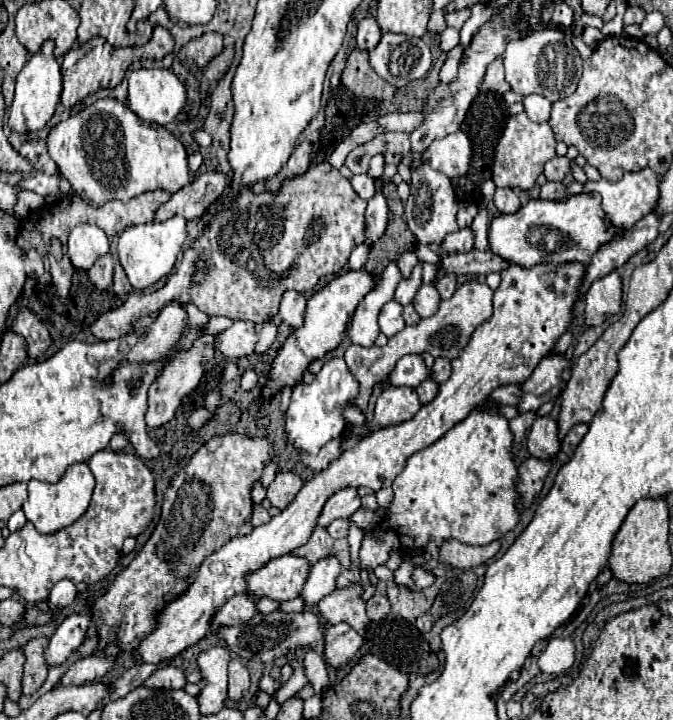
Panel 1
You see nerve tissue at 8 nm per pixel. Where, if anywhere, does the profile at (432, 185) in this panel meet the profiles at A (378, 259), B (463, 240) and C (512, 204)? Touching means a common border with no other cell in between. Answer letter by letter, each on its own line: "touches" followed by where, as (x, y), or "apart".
A: touches (407, 225)
B: touches (449, 235)
C: apart

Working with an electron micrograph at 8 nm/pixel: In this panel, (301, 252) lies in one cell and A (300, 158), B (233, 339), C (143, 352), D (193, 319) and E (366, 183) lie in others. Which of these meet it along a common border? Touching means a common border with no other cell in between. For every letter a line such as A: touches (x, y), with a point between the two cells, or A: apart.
A: touches (280, 183)
B: touches (250, 322)
C: touches (170, 302)
D: touches (197, 308)
E: touches (356, 191)

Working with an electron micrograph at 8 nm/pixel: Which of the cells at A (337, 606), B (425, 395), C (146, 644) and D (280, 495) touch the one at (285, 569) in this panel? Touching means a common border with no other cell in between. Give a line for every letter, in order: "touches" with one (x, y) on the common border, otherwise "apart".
A: apart
B: apart
C: touches (260, 567)
D: apart

